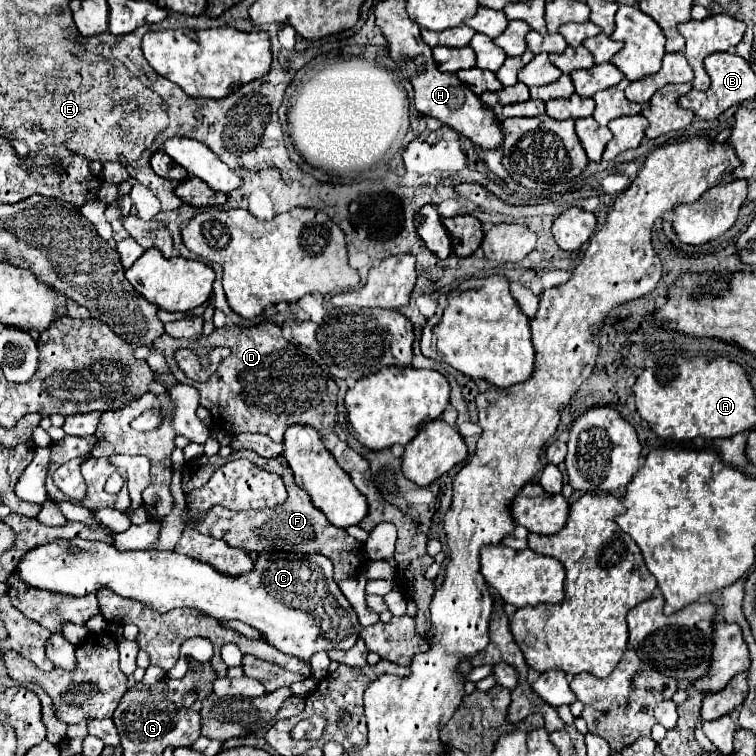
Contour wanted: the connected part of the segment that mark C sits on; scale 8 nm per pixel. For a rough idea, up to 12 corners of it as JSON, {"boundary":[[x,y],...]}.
{"boundary":[[55,540],[33,588],[109,588],[241,620],[309,662],[349,650],[357,614],[321,554],[263,552],[227,578],[177,552]]}

